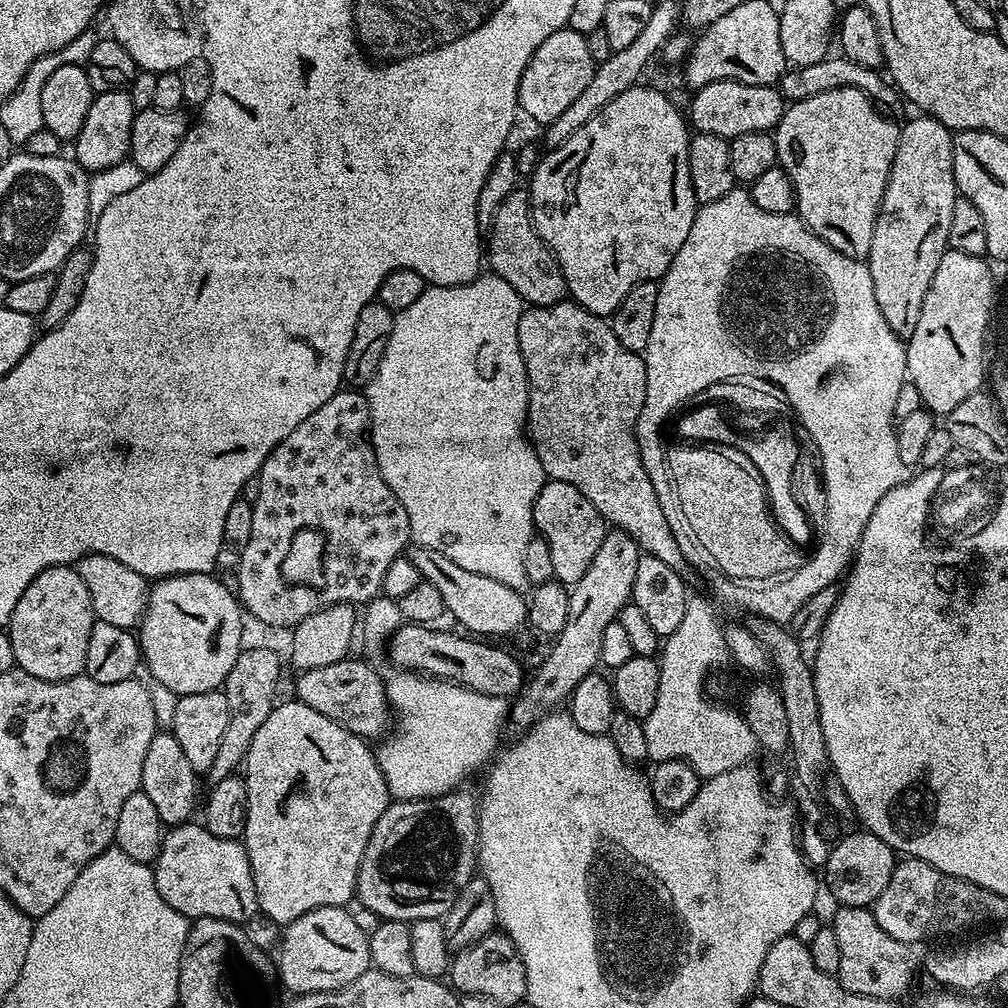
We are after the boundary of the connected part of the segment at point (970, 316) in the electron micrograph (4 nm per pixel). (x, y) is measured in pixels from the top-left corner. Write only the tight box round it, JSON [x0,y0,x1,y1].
[906,252,997,414]

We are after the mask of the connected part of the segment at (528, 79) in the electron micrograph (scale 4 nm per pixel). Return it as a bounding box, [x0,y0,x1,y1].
[518,26,596,126]

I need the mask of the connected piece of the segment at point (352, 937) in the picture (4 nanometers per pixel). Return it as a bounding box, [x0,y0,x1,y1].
[278,906,372,994]

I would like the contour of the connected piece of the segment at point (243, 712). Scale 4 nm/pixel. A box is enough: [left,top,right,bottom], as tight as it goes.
[206,647,280,782]

